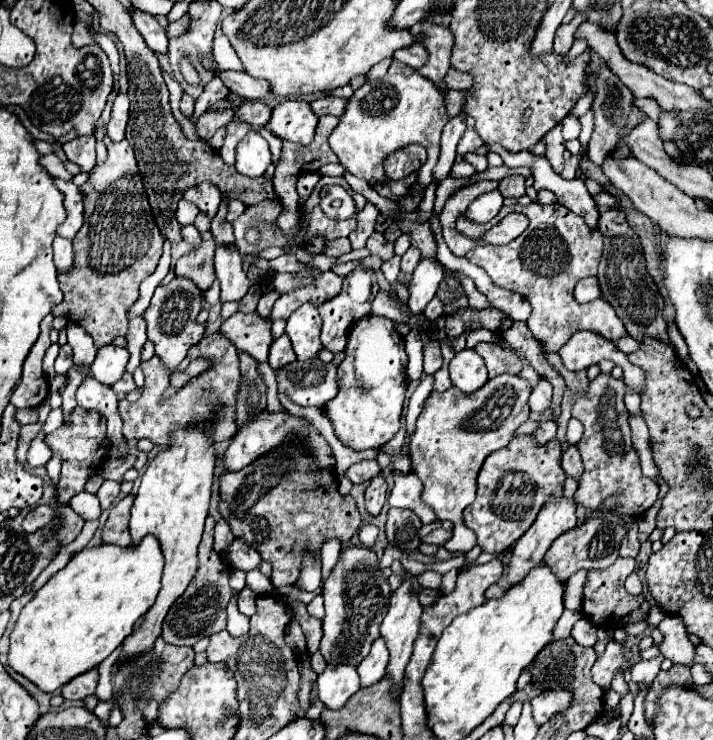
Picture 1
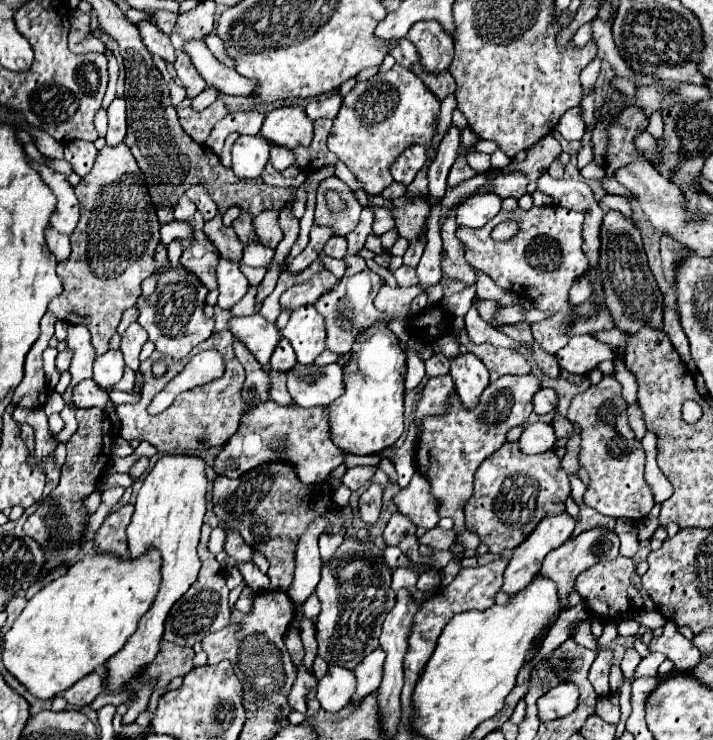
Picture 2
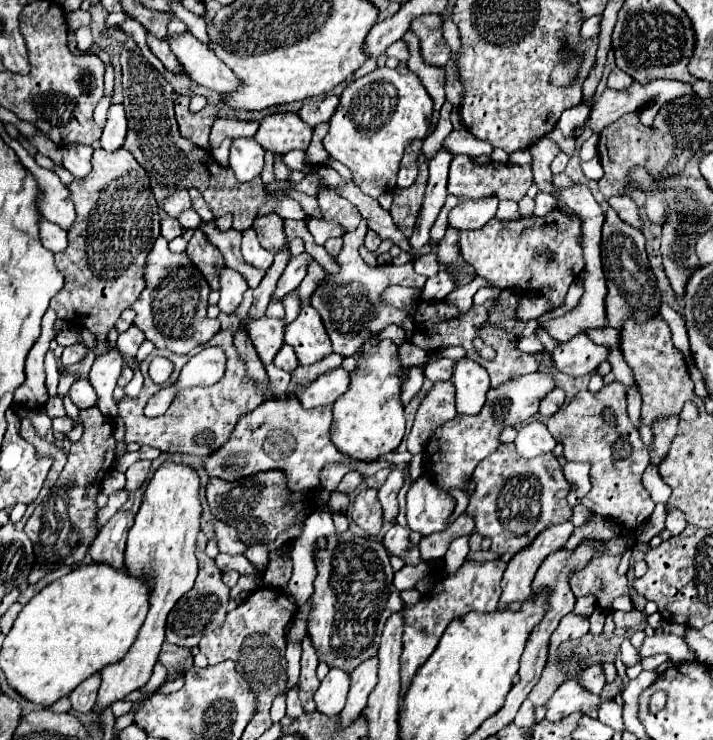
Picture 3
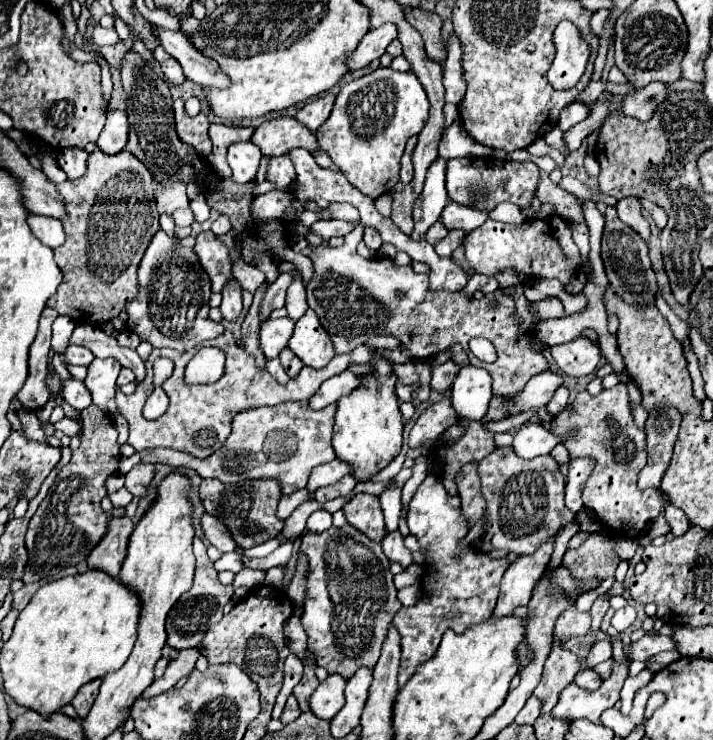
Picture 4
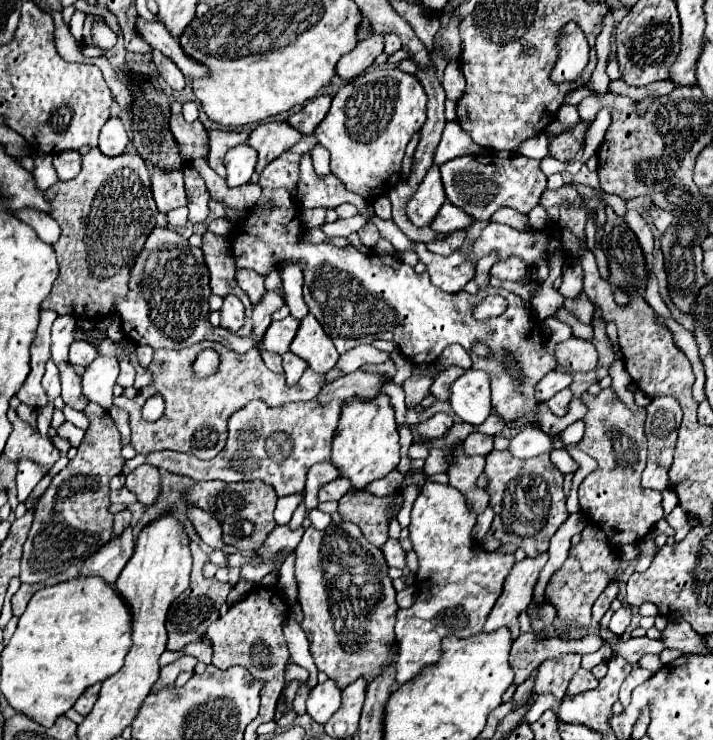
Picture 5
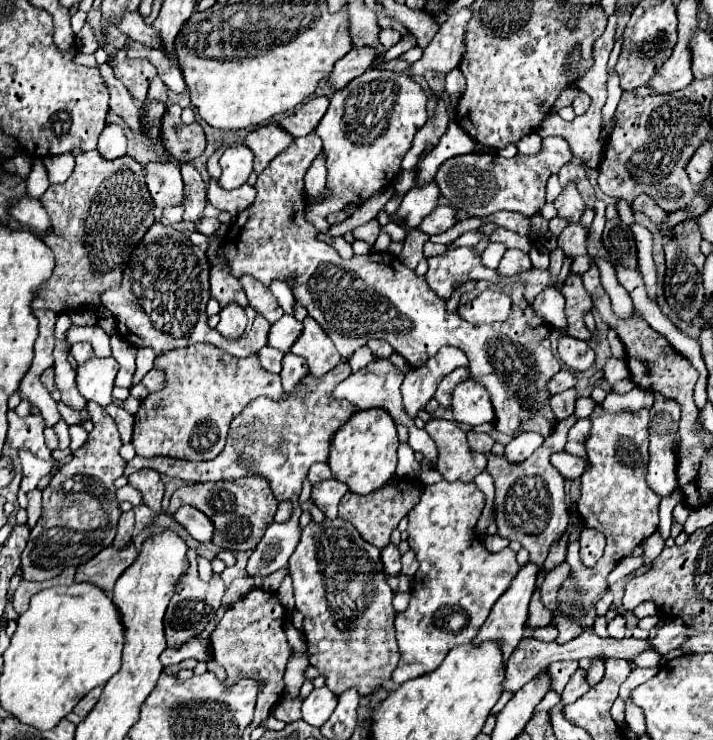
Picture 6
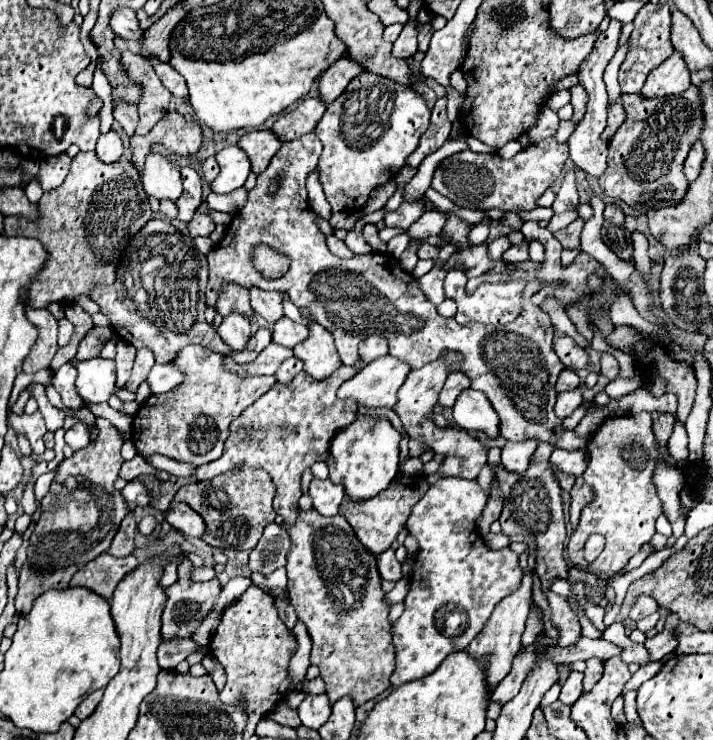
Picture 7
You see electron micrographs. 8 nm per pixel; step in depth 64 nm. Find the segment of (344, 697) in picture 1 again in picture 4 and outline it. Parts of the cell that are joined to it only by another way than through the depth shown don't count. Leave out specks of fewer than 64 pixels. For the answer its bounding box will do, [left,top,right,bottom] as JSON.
[310,674,346,720]

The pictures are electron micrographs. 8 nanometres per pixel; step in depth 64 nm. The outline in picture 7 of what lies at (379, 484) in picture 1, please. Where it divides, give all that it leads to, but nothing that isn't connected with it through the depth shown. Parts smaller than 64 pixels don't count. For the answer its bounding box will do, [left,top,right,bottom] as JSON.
[340,472,430,556]

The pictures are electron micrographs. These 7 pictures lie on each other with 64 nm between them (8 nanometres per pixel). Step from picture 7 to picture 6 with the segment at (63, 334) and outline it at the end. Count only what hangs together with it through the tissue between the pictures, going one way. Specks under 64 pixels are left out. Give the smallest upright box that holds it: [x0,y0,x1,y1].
[66,325,112,357]

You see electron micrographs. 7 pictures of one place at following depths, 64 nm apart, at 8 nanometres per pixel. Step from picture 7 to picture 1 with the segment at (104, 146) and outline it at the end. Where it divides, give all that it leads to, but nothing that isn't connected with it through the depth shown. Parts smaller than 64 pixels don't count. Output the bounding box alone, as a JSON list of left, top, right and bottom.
[108,94,128,142]

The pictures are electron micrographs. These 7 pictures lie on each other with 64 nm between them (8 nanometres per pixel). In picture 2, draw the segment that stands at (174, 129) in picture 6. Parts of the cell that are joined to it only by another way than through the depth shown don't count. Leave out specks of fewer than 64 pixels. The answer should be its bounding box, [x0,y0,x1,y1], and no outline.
[178,97,227,144]

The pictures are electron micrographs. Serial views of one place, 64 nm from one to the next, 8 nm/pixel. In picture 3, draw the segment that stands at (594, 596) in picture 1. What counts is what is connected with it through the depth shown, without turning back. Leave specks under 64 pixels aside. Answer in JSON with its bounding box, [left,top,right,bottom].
[570,554,628,610]

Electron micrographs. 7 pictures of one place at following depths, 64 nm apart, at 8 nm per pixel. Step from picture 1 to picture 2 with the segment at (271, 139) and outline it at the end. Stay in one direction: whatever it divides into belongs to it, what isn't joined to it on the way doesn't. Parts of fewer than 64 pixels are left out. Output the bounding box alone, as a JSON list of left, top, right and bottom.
[270,146,296,172]

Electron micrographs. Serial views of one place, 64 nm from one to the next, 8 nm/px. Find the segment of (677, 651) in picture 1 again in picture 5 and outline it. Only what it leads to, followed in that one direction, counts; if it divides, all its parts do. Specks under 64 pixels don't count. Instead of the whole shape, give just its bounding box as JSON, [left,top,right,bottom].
[612,636,664,664]

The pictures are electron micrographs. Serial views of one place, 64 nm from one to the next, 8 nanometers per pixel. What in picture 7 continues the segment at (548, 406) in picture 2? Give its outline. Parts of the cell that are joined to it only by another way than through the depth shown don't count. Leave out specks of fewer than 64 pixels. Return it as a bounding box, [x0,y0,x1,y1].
[554,388,584,418]

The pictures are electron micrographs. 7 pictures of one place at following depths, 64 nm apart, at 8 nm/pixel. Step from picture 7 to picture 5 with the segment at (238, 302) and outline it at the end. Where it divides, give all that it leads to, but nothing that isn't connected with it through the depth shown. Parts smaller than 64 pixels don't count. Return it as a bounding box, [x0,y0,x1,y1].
[202,232,251,309]

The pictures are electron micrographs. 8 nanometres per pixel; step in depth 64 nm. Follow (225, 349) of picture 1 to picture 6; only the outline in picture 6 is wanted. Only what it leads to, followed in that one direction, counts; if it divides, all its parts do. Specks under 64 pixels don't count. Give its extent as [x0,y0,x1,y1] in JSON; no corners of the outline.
[132,344,376,462]

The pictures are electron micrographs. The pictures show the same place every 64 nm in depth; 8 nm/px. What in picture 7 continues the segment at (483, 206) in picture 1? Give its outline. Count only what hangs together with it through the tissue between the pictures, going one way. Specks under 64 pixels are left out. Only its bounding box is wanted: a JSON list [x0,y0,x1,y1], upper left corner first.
[408,212,444,238]

